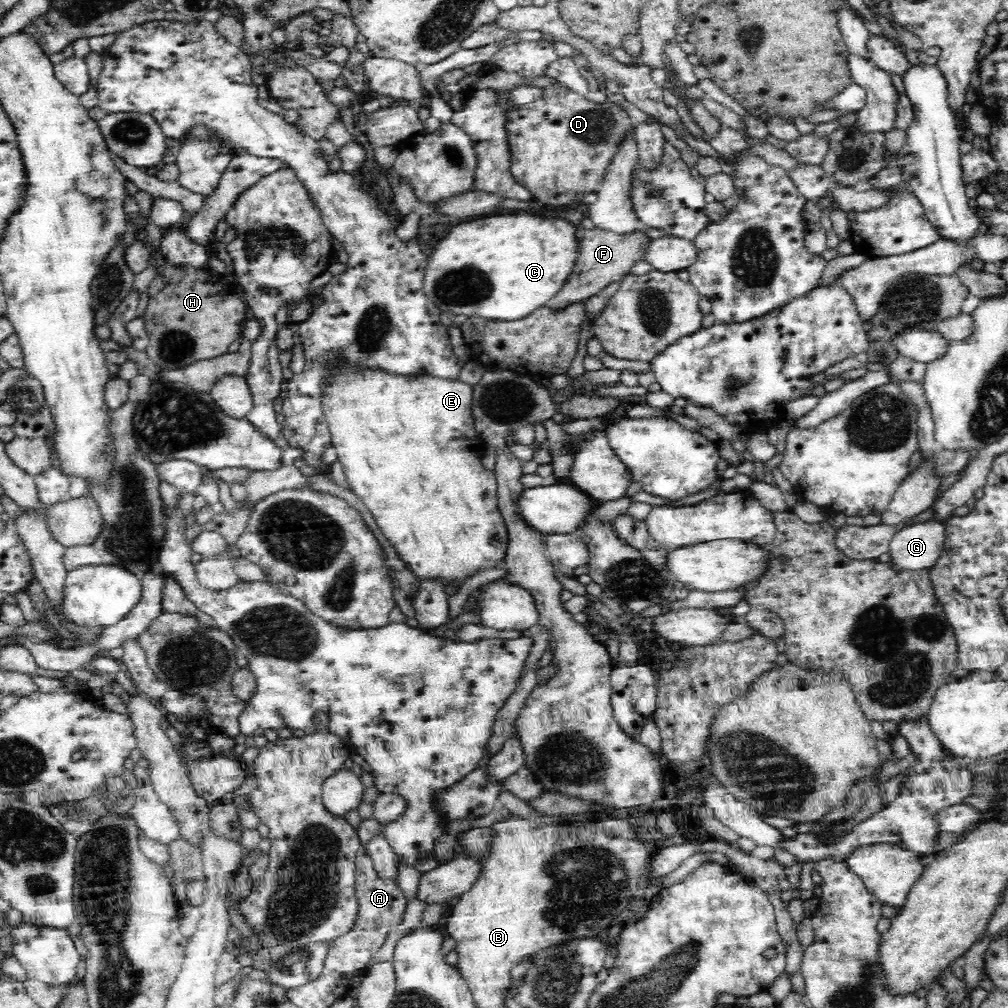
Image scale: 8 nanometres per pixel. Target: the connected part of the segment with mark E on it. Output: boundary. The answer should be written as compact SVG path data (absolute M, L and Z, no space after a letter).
M332 358L324 366L325 377L321 386L320 406L325 424L328 424L332 446L336 449L337 459L341 462L343 472L351 490L370 510L384 538L396 549L398 557L418 579L440 579L444 585L464 583L480 570L503 567L509 541L509 531L498 508L497 480L495 470L488 470L482 465L482 458L487 454L476 429L473 428L472 392L473 387L459 379L445 379L428 376L404 376L392 374L368 366L349 364L348 358Z

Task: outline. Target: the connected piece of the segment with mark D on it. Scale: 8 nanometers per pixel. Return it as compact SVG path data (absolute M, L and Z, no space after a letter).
M561 83L552 84L543 90L540 100L517 105L511 110L511 120L507 122L506 130L512 154L511 173L531 191L535 200L544 204L564 206L570 202L580 203L584 196L599 189L608 166L618 153L619 145L627 136L626 132L635 131L635 124L632 124L632 118L620 104L610 101L596 104Z

